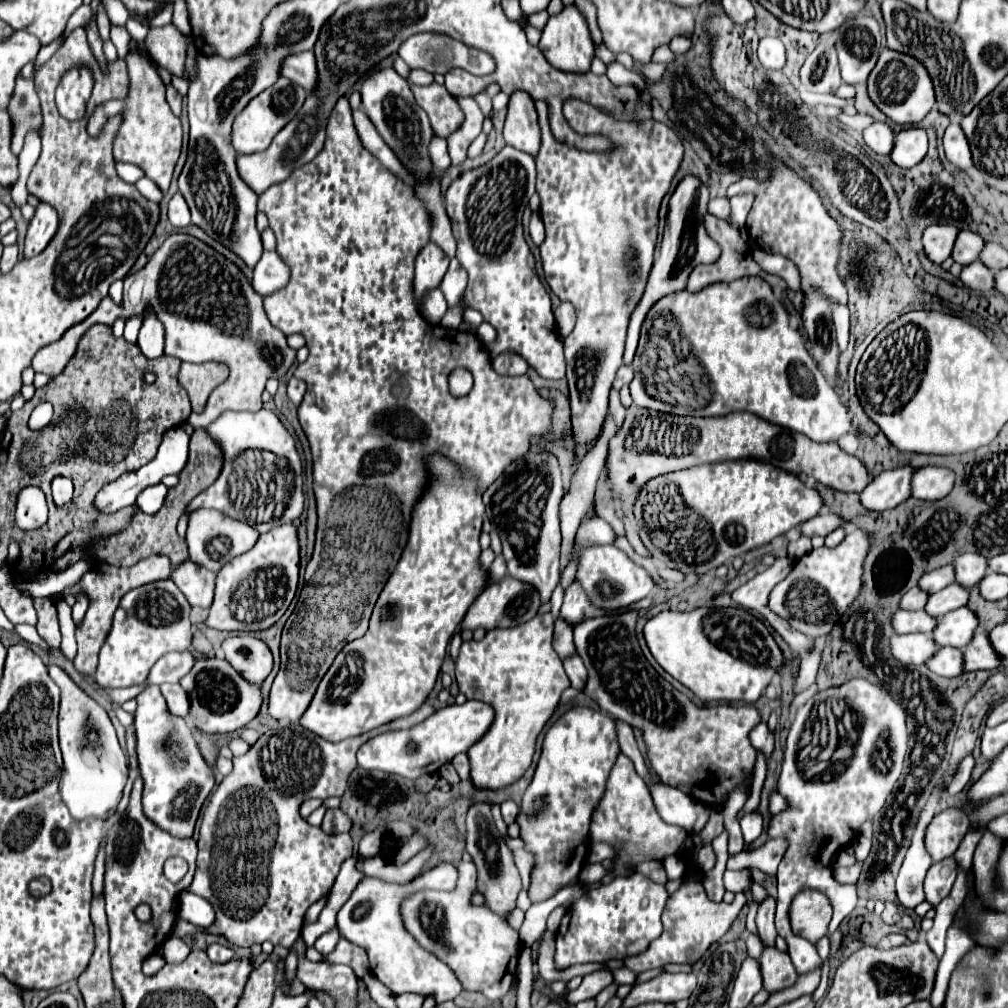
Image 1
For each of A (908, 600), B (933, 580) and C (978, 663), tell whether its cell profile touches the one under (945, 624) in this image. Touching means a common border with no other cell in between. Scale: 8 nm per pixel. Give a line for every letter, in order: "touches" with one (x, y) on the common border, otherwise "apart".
A: apart
B: apart
C: touches (972, 638)

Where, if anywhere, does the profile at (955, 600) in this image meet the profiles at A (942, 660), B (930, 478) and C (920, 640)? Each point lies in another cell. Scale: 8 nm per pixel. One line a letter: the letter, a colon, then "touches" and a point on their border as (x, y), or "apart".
A: apart
B: apart
C: apart

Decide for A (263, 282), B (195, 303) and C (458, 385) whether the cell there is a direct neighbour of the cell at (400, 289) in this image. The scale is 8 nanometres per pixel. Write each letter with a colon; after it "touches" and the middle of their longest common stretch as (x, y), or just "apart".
A: touches (288, 270)
B: touches (270, 321)
C: touches (469, 388)

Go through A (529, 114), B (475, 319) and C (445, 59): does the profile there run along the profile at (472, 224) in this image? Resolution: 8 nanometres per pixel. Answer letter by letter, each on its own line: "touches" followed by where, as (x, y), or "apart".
A: touches (519, 149)
B: touches (476, 310)
C: apart

